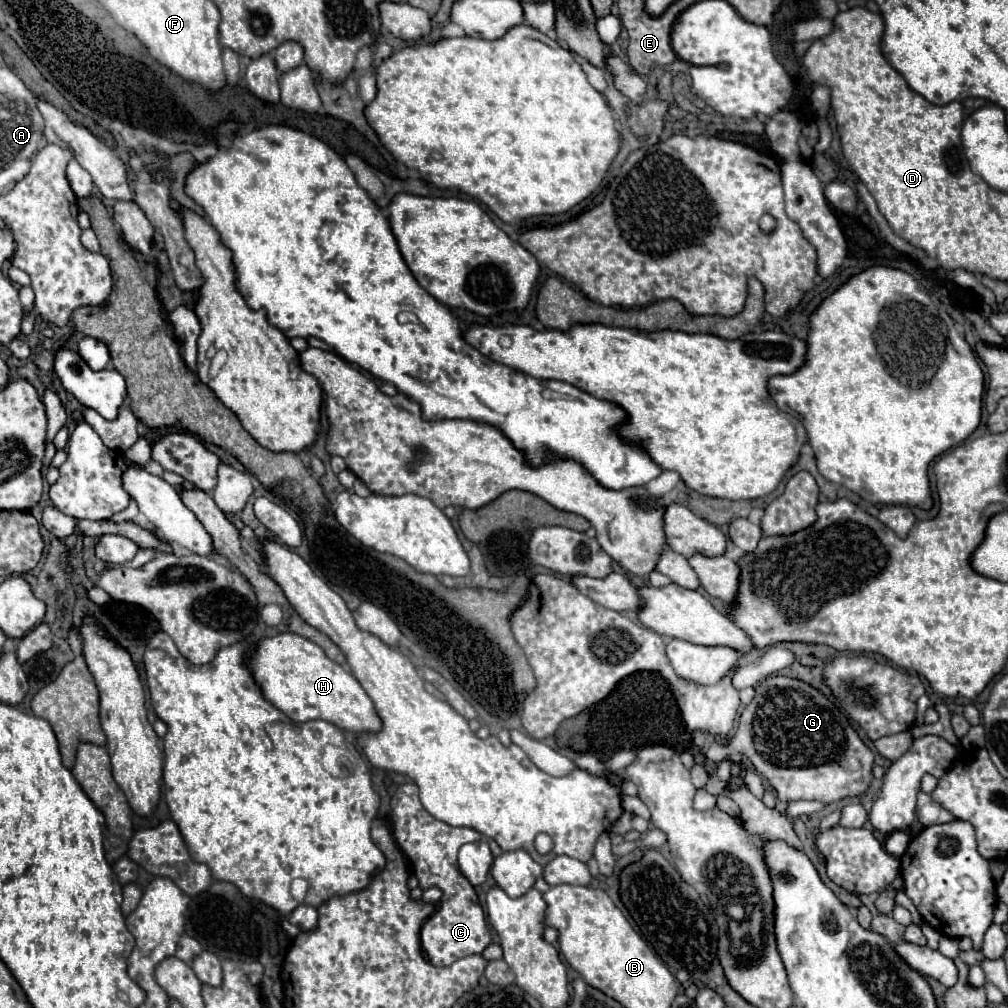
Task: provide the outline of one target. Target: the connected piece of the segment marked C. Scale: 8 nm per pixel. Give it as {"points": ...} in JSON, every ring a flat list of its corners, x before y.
{"points":[[403,784,391,798,391,818,393,836,399,848,405,852,413,866,413,874,419,880,419,888,437,886,443,896,437,910,427,918,421,930,421,946,433,966,449,966,459,958,481,954,491,944,491,932,485,924,483,908,479,906,475,888,461,874,457,864,457,852,467,842,477,842,483,838,473,828,455,828,437,818,433,818,421,804,415,784]]}

